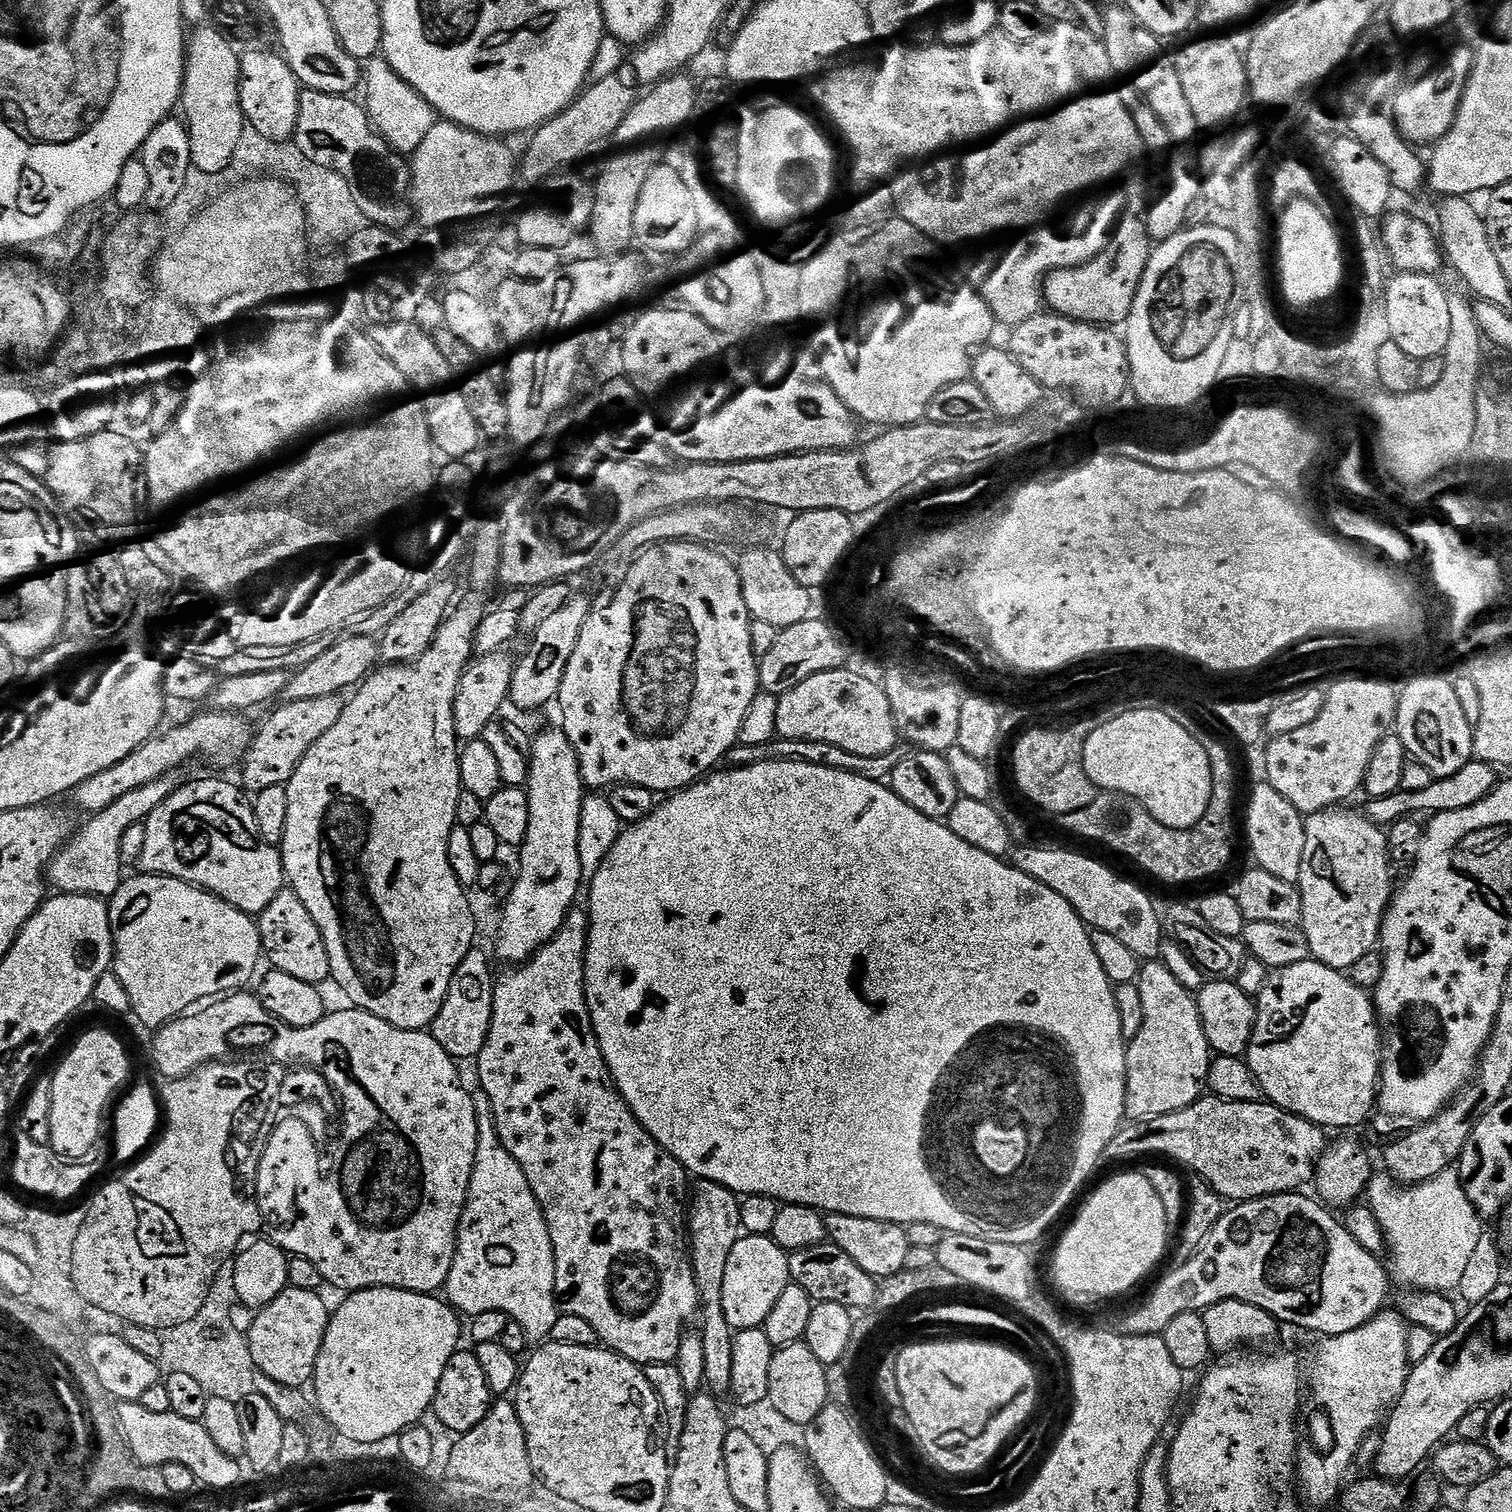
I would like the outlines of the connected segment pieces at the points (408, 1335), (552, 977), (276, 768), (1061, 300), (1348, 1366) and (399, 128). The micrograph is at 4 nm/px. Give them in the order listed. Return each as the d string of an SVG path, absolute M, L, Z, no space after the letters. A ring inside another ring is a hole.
M368 1288L365 1292L351 1293L345 1300L348 1301L337 1312L335 1309L328 1321L328 1329L324 1335L322 1350L318 1354L318 1362L316 1363L316 1375L314 1377L316 1394L314 1393L314 1401L322 1415L329 1420L330 1426L334 1428L338 1435L344 1435L348 1439L362 1443L382 1442L383 1439L399 1437L400 1433L405 1432L408 1428L417 1427L423 1421L420 1419L427 1412L429 1415L436 1398L438 1382L442 1378L442 1370L446 1370L450 1358L458 1350L456 1339L460 1336L461 1317L456 1309L441 1299L439 1295L407 1292L401 1288Z
M584 910L569 912L564 925L549 944L539 948L531 960L508 970L504 977L495 981L492 990L492 1021L486 1038L486 1046L478 1057L480 1080L478 1087L486 1090L490 1098L490 1110L496 1123L496 1133L509 1154L522 1166L534 1198L544 1211L544 1221L550 1230L550 1242L554 1250L554 1270L556 1271L556 1298L563 1315L580 1318L593 1328L597 1341L610 1352L624 1356L630 1362L641 1366L654 1364L671 1365L676 1359L680 1343L684 1341L688 1319L695 1317L699 1309L698 1290L695 1289L694 1274L691 1270L689 1253L686 1251L686 1236L682 1229L686 1224L686 1201L690 1196L689 1173L656 1141L646 1129L636 1121L636 1115L628 1109L628 1103L612 1081L610 1070L602 1058L598 1038L592 1029L592 1019L586 1006L584 989L584 959L588 949L588 913Z
M340 694L281 703L281 708L258 728L242 757L243 787L249 793L258 794L262 790L270 790L270 786L287 785L288 779L294 774L310 746L314 746L314 742L318 742L318 738L322 738L322 734L326 734L326 730L330 730L330 726L334 726L338 718L342 718L345 703L345 697Z
M1128 216L1115 225L1110 239L1095 256L1085 259L1083 262L1073 263L1071 266L1056 266L1052 273L1044 280L1042 287L1042 300L1051 311L1060 312L1071 320L1084 320L1088 324L1102 324L1116 326L1127 321L1130 310L1134 306L1134 298L1138 294L1138 286L1142 282L1142 274L1148 265L1148 259L1152 256L1154 241L1148 233L1148 225L1143 219L1136 216Z
M1388 1315L1375 1316L1358 1330L1325 1339L1316 1352L1312 1401L1306 1404L1308 1440L1298 1444L1298 1478L1324 1504L1339 1501L1362 1442L1381 1427L1408 1382L1409 1325L1399 1315Z
M375 56L367 61L364 72L365 86L364 105L373 127L398 152L415 152L436 123L434 108L411 85L401 79L382 56Z

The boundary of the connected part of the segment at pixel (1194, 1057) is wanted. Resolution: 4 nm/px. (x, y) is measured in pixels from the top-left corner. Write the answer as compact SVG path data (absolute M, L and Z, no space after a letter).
M1148 962L1141 967L1138 977L1142 994L1142 1030L1133 1040L1126 1044L1126 1096L1124 1098L1124 1115L1129 1121L1152 1120L1156 1116L1169 1116L1182 1112L1205 1095L1208 1083L1208 1071L1211 1069L1214 1053L1208 1047L1204 1034L1200 1011L1196 1006L1196 996L1188 992L1170 974L1163 962Z

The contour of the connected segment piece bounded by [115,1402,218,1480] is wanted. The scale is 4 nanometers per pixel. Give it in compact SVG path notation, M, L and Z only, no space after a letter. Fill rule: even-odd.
M120 1402L115 1407L121 1434L125 1436L133 1458L144 1468L160 1470L166 1464L177 1464L190 1470L197 1480L204 1476L204 1468L208 1468L208 1464L216 1464L212 1456L204 1456L204 1452L216 1452L218 1446L201 1421L178 1418L178 1414L172 1411L152 1414L139 1402ZM196 1432L200 1432L200 1440L196 1440Z

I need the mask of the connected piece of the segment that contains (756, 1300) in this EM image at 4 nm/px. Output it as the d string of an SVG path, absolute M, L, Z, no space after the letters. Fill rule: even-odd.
M741 1235L726 1263L722 1287L722 1311L726 1322L734 1330L759 1328L764 1325L774 1302L790 1283L788 1275L789 1253L783 1252L771 1236Z

